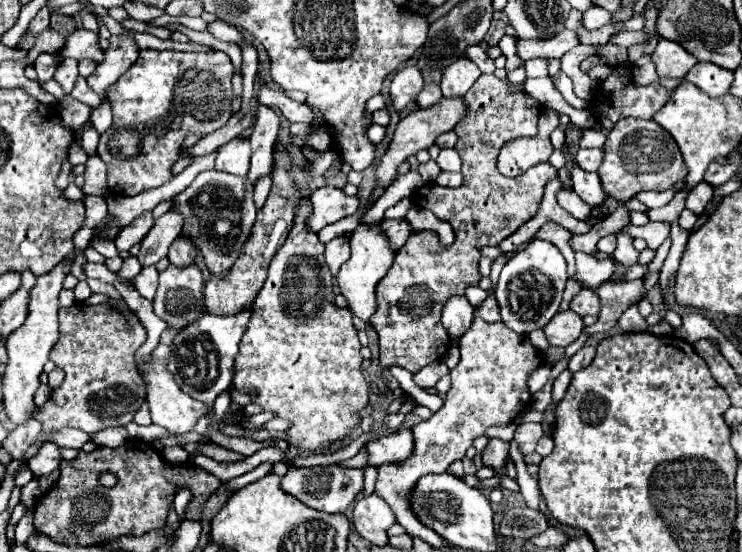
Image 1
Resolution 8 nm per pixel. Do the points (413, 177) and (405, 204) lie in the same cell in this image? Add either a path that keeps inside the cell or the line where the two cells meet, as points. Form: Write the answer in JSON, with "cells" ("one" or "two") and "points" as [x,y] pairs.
{"cells":"two","points":[[384,219],[384,213],[391,206],[394,206],[397,202],[399,202],[399,200],[402,200],[403,198],[411,198]]}

